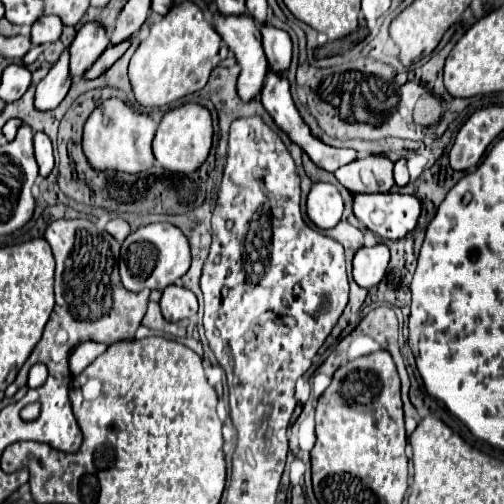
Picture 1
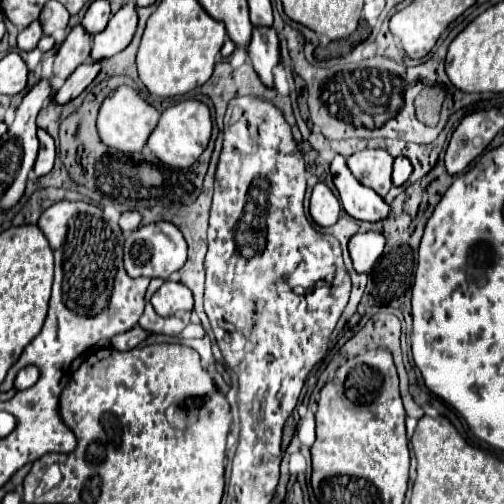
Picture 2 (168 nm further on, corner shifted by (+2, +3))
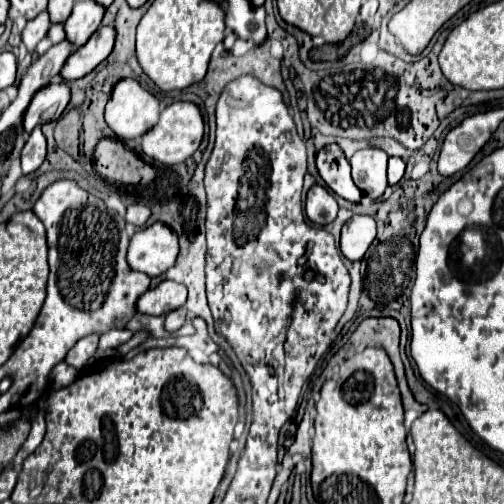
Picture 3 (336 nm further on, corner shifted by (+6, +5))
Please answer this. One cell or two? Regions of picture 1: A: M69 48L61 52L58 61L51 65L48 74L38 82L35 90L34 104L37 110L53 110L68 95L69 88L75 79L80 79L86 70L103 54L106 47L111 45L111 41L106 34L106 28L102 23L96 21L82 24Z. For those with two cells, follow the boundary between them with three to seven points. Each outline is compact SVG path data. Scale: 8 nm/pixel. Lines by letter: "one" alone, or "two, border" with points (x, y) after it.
A: two, border (69, 48), (69, 74), (74, 79)

